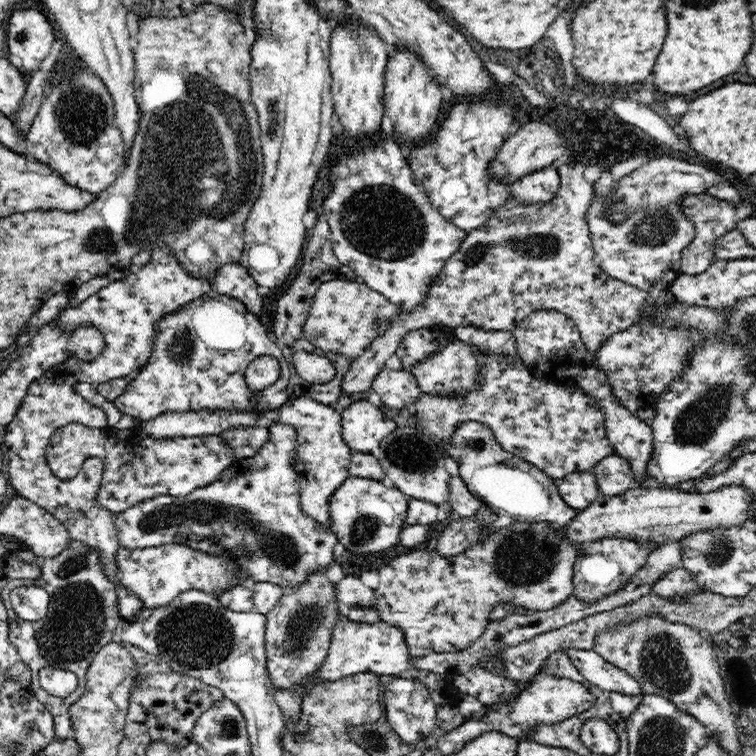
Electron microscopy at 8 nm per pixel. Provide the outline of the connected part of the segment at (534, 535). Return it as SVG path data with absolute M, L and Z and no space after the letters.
M514 520L506 528L494 529L484 541L474 543L456 557L442 557L436 550L416 550L398 556L380 568L380 588L376 590L375 609L379 620L404 631L411 656L426 656L434 652L464 651L484 634L489 624L490 610L497 604L523 606L534 611L556 608L574 594L574 562L580 545L565 536L563 527L550 522L528 524Z

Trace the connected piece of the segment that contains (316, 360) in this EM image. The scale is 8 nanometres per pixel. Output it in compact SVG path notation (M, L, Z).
M299 351L293 356L292 364L301 380L310 384L324 384L331 381L336 374L336 369L330 359L325 355L314 355Z

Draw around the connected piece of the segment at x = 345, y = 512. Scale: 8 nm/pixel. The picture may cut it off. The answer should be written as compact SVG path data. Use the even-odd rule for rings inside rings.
M366 477L347 478L329 500L329 530L353 554L385 551L400 543L400 533L409 511L409 496L387 481Z

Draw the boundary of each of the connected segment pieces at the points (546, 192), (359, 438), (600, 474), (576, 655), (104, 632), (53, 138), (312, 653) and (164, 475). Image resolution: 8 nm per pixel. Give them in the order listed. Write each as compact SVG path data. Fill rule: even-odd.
M546 167L538 172L521 176L515 183L509 184L510 195L524 204L546 204L557 195L560 186L560 177L554 167Z
M362 396L355 397L341 413L341 437L351 453L373 454L396 427L397 423L385 416L383 404L375 406Z
M612 452L602 458L592 470L596 477L599 492L604 496L618 496L634 484L635 478L630 463L625 458Z
M567 648L569 661L582 673L582 676L598 690L606 694L616 692L626 696L641 697L642 686L628 672L610 664L593 650Z
M74 540L72 546L66 546L56 557L36 557L32 551L21 544L12 554L18 555L20 561L32 563L40 567L42 575L37 580L12 580L2 590L2 601L10 607L10 594L14 588L34 587L45 591L50 596L47 615L38 621L22 621L12 612L7 618L10 624L9 641L17 648L22 662L25 662L32 673L31 684L28 687L38 701L49 709L54 719L55 739L73 738L73 728L69 708L83 696L86 690L86 673L90 663L102 647L116 640L115 632L123 620L118 608L118 586L106 577L101 550L89 548ZM41 668L69 670L78 677L78 688L64 699L53 698L40 687L38 671Z
M74 68L74 76L52 84L52 94L43 98L38 114L27 130L24 146L26 154L34 160L49 164L65 181L76 188L98 195L105 191L124 168L124 140L115 123L112 95L98 76L88 76L80 68Z
M322 568L320 572L310 574L310 580L298 585L292 590L286 590L276 606L266 614L267 624L265 632L265 651L267 658L267 671L274 689L280 691L298 691L306 684L308 675L318 672L327 657L332 629L341 620L338 611L337 584L328 580L326 573L329 568Z
M70 423L52 434L47 451L47 463L58 479L71 482L80 474L83 462L92 457L102 459L103 476L98 488L98 494L94 500L102 507L113 513L124 512L131 505L138 504L144 500L150 500L154 496L188 496L197 488L205 487L218 480L221 472L230 467L236 458L230 445L220 435L198 436L190 438L154 439L146 436L139 427L126 430L113 429L110 425L102 428L90 428L83 424Z

